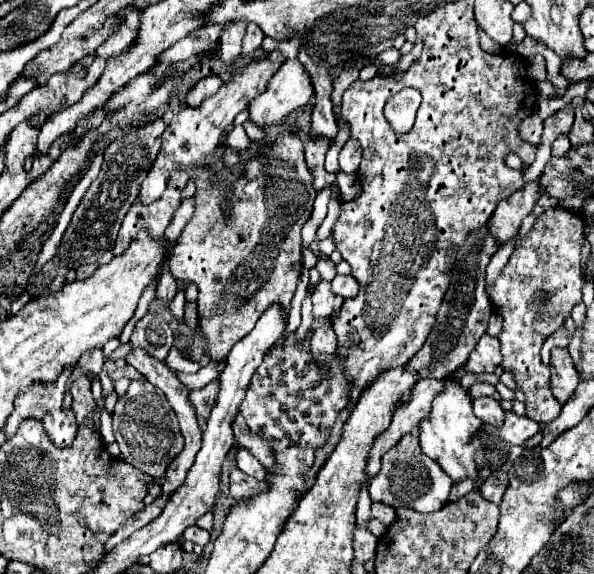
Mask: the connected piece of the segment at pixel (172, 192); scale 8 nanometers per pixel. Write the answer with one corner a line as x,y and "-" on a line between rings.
174,166
162,198
158,198
152,204
134,202
130,206
130,210
128,210
128,214
126,214
122,226
120,226
116,244
112,248
114,256
122,254
128,248
130,240
140,230
148,230
150,238
162,238
166,226
172,220
172,214
180,206
180,190
186,186
188,180
190,180
190,174
186,170
182,170
180,166

